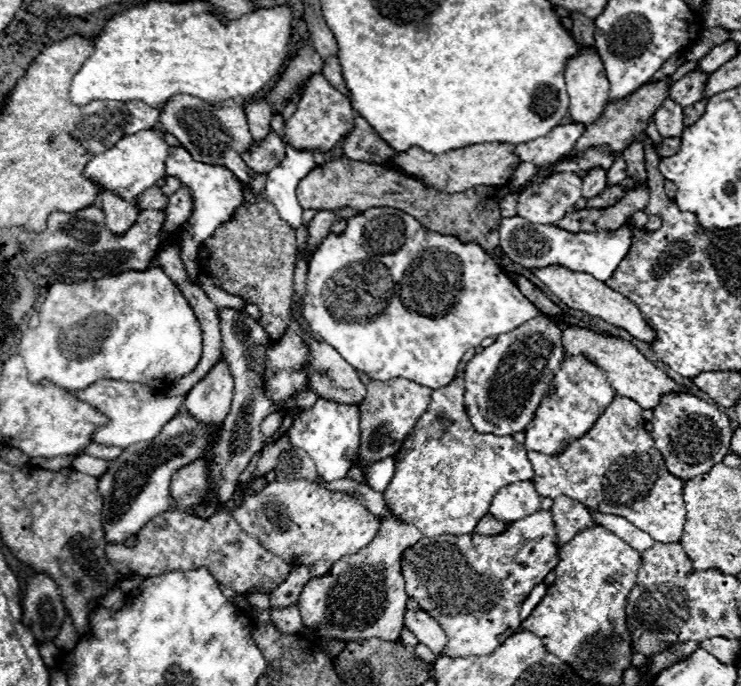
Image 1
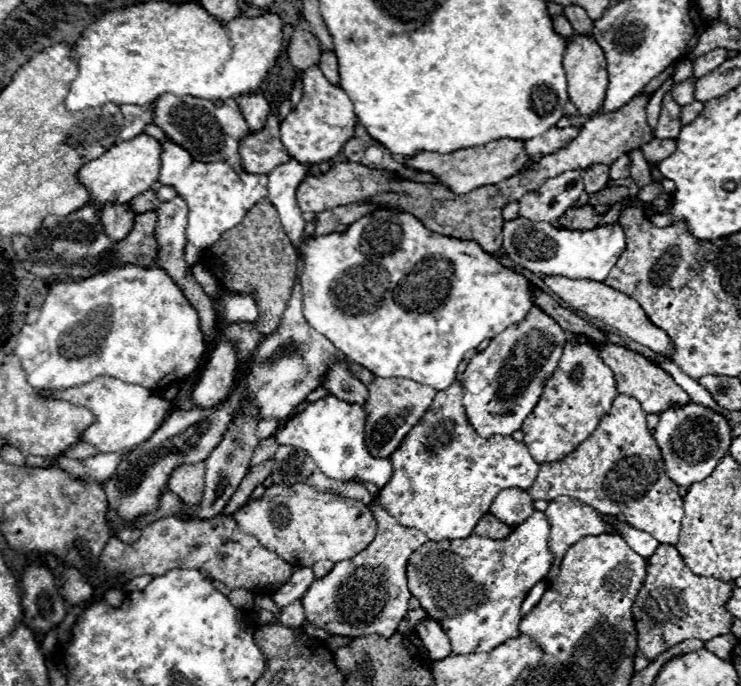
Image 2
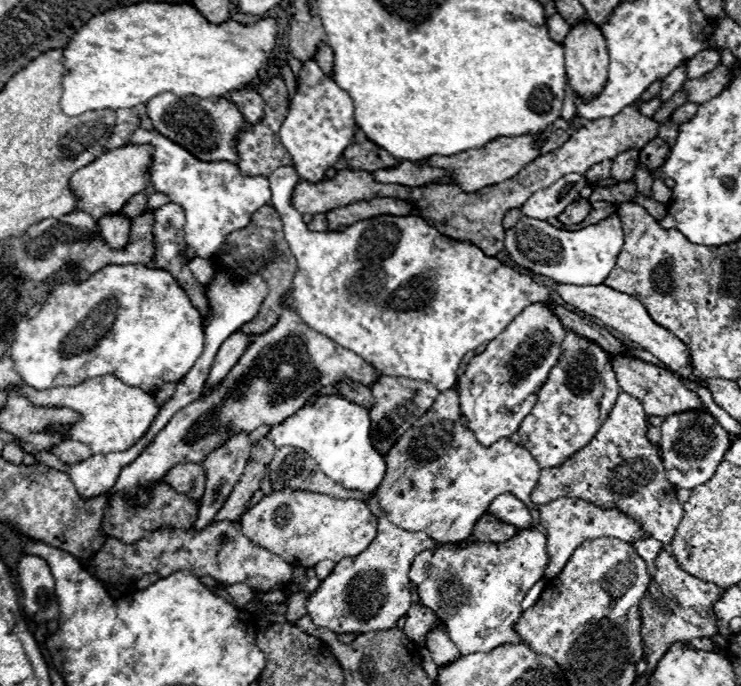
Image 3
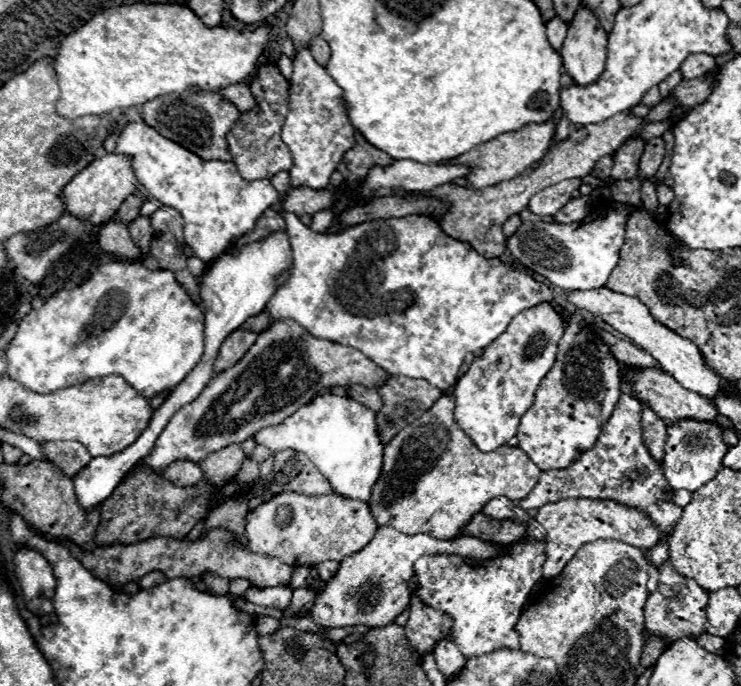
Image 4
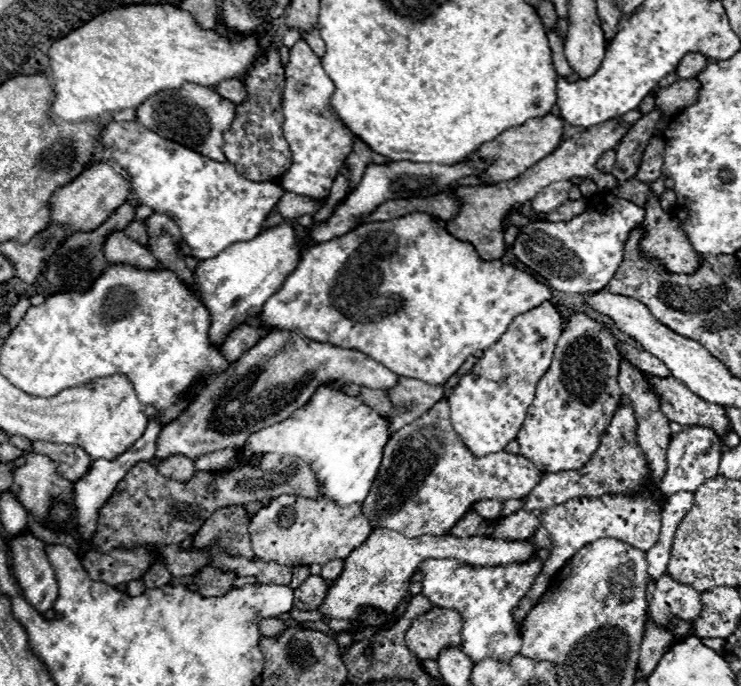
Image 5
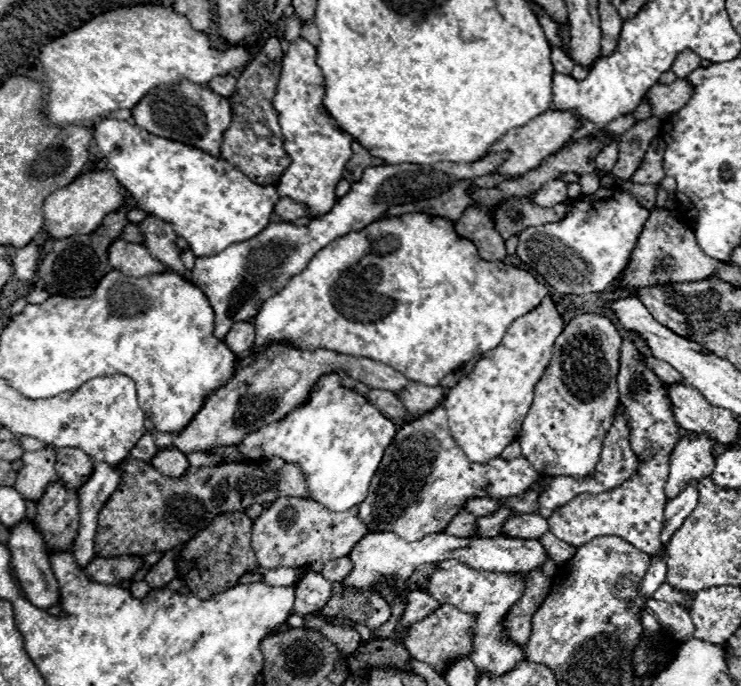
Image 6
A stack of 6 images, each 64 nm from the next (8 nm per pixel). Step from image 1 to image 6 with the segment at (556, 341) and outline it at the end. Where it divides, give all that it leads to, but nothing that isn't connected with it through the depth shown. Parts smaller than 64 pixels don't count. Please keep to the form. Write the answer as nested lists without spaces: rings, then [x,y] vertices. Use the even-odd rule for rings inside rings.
[[[546,298],[530,314],[516,318],[508,328],[506,338],[494,350],[486,352],[468,376],[462,376],[460,382],[448,390],[442,402],[450,420],[448,426],[470,462],[488,462],[518,438],[522,420],[534,398],[534,386],[550,364],[552,348],[562,328],[562,316],[554,302]]]

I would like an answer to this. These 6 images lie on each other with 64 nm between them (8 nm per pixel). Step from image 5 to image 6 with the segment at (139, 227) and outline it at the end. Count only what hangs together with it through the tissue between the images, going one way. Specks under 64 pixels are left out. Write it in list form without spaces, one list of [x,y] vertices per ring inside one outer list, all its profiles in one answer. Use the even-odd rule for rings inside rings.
[[[128,223],[122,231],[120,238],[127,242],[134,242],[134,244],[144,244],[144,238],[142,238],[142,232],[138,228],[138,224]]]

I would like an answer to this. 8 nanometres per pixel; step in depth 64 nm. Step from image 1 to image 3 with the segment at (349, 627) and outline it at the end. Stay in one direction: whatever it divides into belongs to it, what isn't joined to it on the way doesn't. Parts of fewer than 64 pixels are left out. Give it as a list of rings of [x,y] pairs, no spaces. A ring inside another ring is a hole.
[[[374,492],[368,498],[368,506],[378,520],[378,534],[374,542],[362,554],[338,562],[334,574],[330,574],[330,578],[324,578],[320,586],[312,594],[308,594],[306,600],[310,620],[316,626],[328,628],[336,634],[362,634],[396,628],[396,622],[406,614],[412,604],[408,584],[412,558],[418,552],[434,548],[438,544],[424,532],[408,532],[394,526],[382,514]]]

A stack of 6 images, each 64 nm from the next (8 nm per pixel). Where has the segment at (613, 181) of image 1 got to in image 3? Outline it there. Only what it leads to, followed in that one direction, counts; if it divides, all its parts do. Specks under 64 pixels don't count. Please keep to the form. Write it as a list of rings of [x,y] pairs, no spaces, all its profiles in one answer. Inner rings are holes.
[[[626,150],[626,152],[618,154],[618,158],[614,158],[614,162],[612,162],[612,178],[620,180],[620,182],[632,180],[636,162],[638,162],[638,150]]]

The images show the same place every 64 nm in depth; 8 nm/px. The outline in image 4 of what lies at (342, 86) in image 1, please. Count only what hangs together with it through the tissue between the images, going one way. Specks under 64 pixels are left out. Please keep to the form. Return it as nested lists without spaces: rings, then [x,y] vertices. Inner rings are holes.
[[[318,36],[318,38],[314,38],[312,40],[312,44],[310,44],[310,52],[312,52],[312,56],[320,62],[320,66],[324,66],[326,68],[326,64],[328,64],[328,56],[330,56],[330,48],[328,48],[328,44]]]

